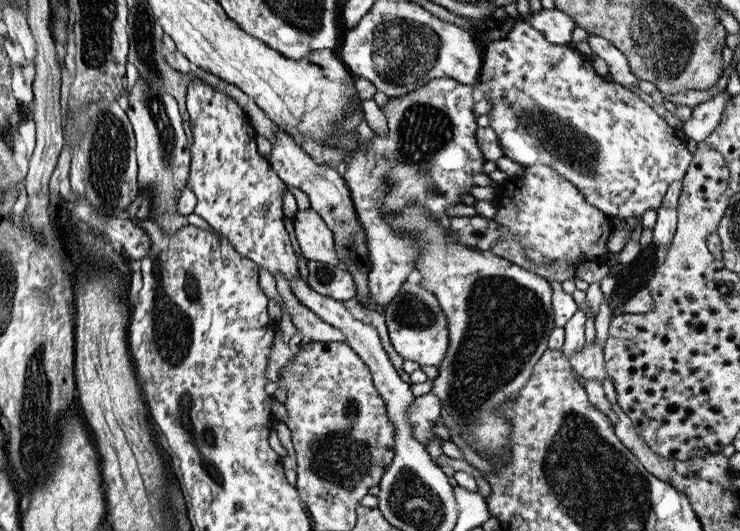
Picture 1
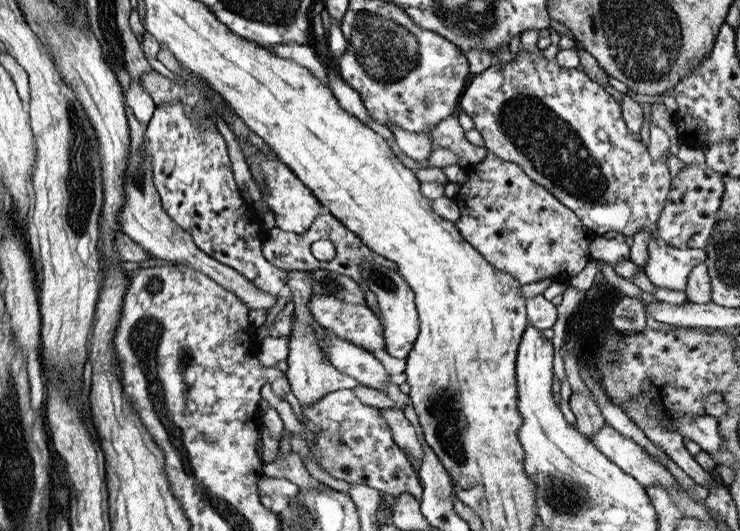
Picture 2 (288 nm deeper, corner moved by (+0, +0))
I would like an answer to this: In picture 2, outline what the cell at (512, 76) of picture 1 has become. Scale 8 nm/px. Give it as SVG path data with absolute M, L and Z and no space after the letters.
M519 48L519 52L515 56L511 56L511 62L493 62L493 66L485 68L483 72L471 76L471 82L467 84L465 92L461 94L461 100L459 100L459 110L465 112L467 116L471 116L473 120L473 130L477 130L485 142L485 148L487 152L493 152L497 154L501 160L505 162L515 162L517 166L521 166L525 170L525 174L539 186L543 186L545 190L549 190L553 194L553 198L559 202L559 204L565 204L567 208L571 208L571 212L575 212L579 216L579 220L583 220L583 224L587 228L591 228L597 236L603 236L605 232L613 230L619 234L619 238L623 236L635 236L639 234L643 228L649 228L653 232L653 238L659 240L655 236L655 230L657 230L657 220L659 220L659 214L663 212L663 206L667 204L667 198L671 194L671 186L673 186L673 180L669 176L669 168L665 164L665 160L655 160L651 150L643 144L641 140L641 134L629 134L623 118L621 118L621 112L619 112L619 104L607 94L603 92L603 88L599 84L595 84L593 80L587 78L585 72L579 72L575 68L561 68L557 64L557 58L547 58L547 52L541 52L541 48L537 48L537 54L533 56L531 52L527 52L527 48Z

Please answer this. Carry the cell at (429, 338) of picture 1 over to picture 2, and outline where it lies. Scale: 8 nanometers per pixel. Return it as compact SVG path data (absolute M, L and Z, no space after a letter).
M365 266L363 270L365 286L375 294L377 308L379 308L379 320L383 326L383 340L385 340L385 352L391 358L407 358L411 352L417 336L419 336L419 314L415 308L415 294L407 286L407 282L401 278L397 270L389 270L383 266Z

